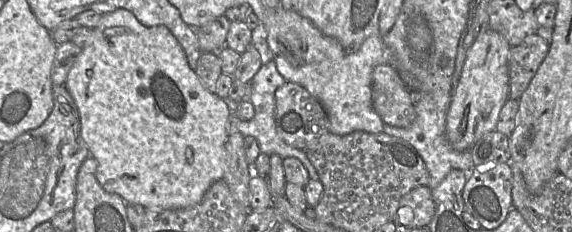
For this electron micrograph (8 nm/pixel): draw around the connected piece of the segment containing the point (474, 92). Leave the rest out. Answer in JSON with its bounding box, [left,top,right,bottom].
[446,28,510,150]

